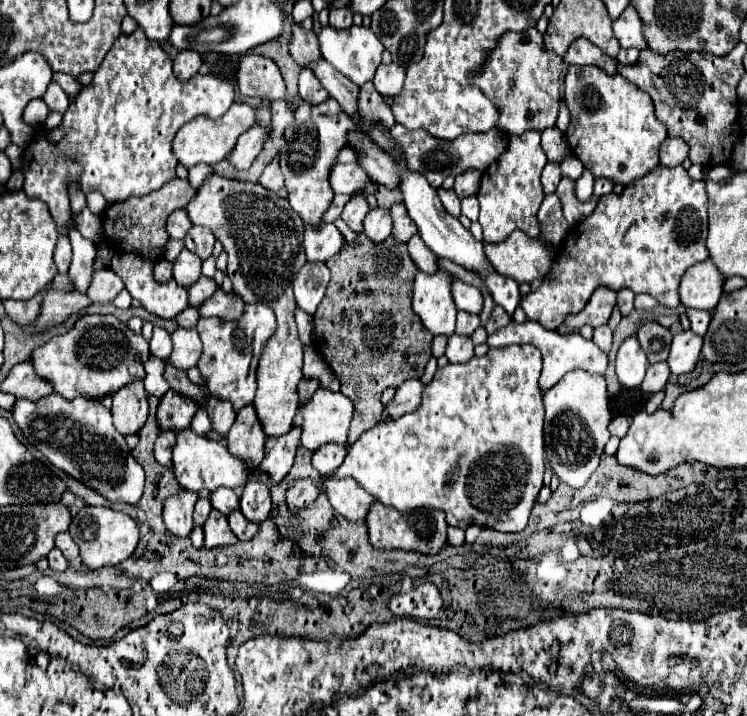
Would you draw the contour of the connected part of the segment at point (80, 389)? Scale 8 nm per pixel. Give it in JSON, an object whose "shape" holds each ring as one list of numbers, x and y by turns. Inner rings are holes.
{"shape":[[85,315,75,323,71,331,53,337,43,347,37,347,31,361,35,365,35,371,41,377,49,379,53,383,53,389,65,399,101,399,105,395,113,395,125,383,145,379,143,365,149,359,149,355,149,341,127,329,115,315],[101,343,113,345,107,345,109,349,101,351]]}

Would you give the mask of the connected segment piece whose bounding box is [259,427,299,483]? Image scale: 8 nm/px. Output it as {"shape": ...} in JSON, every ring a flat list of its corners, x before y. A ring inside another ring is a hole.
{"shape":[[293,427,289,433,281,437,267,439,265,457,259,467,263,467,267,475,271,475,271,483,281,483,281,479,289,473,297,445,299,445,299,427]]}

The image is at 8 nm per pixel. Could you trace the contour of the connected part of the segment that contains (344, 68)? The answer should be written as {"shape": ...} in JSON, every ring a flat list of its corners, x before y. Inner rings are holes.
{"shape":[[351,25,349,29,337,31,333,27,321,27,321,35,319,35,319,47,321,47,321,55,325,61,329,61,331,65,335,65,347,79,351,79,355,85,361,85,365,81,371,81,375,75,375,69,381,63,381,53,383,53,383,45,377,39,377,35,365,27,365,25]]}

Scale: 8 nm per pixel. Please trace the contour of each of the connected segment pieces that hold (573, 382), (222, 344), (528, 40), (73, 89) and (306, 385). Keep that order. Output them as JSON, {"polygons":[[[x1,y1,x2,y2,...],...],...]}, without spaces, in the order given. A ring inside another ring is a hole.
{"polygons":[[[571,371,555,387,551,387,547,395,543,395,543,401,545,401,545,451,549,465,563,483,571,487,583,487,591,473,597,469,601,451,611,437,611,433,607,431,611,411,605,377,591,375,589,371]],[[253,303,245,307,245,313,237,321,227,321,221,317,203,317,197,323,199,337,203,341,203,353,197,363,201,369,207,385,205,389,221,399,227,399,233,403,235,411,241,407,249,405,255,397,257,391,257,379,255,379,255,369,259,365,261,349,265,341,271,337,275,331,275,313,271,307,263,303],[257,331,257,351,253,351,253,335]],[[529,27,525,33,505,33,495,51,485,61,483,71,471,79,483,93,499,107,501,117,497,127,503,133,521,135,529,129,543,131,553,127,559,111,559,87,561,87,563,59,549,51,543,43,543,35]],[[55,73,55,75,53,75,53,81,57,81,57,83,63,87,63,91,65,91,67,97,69,97,69,101,75,99,75,95,79,93,81,83,79,83,77,77,71,77,71,75,67,75,67,73]],[[303,377,303,379,299,381,299,403,305,401,307,397,311,397,319,387,321,387,321,385,319,385,317,379,305,379,305,377]]]}

